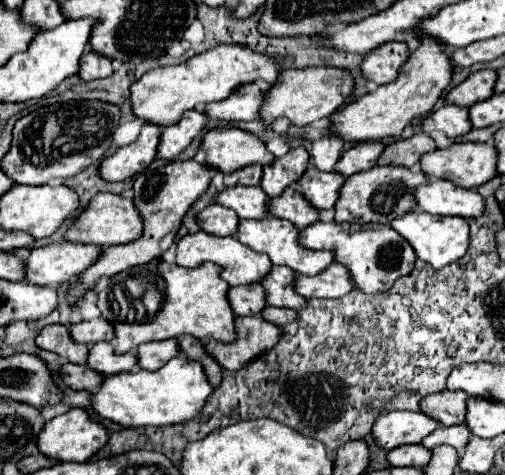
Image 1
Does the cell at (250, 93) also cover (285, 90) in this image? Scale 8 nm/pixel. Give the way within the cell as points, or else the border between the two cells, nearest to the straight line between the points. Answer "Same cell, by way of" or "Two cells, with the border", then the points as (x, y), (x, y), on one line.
Two cells, with the border (260, 120), (261, 108), (265, 103), (268, 92)

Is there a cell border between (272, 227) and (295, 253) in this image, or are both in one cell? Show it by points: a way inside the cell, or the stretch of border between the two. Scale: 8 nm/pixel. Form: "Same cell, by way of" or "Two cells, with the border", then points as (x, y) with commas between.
Same cell, by way of (278, 255)

